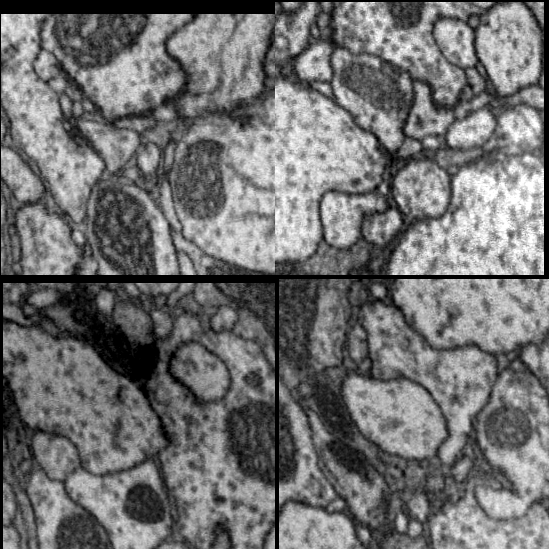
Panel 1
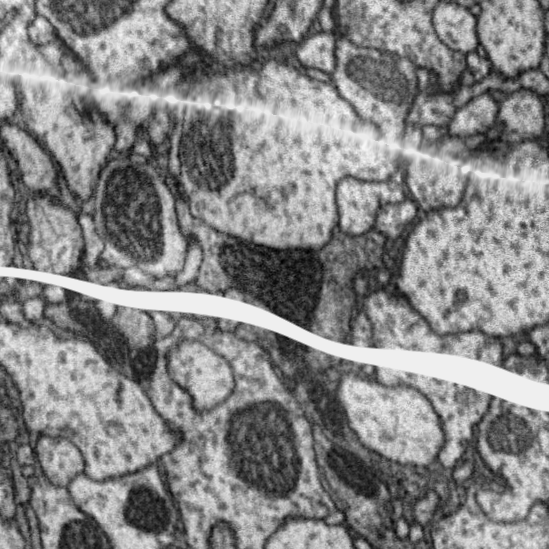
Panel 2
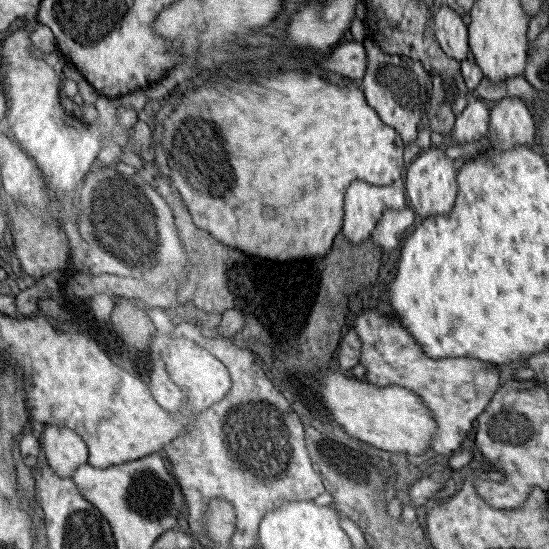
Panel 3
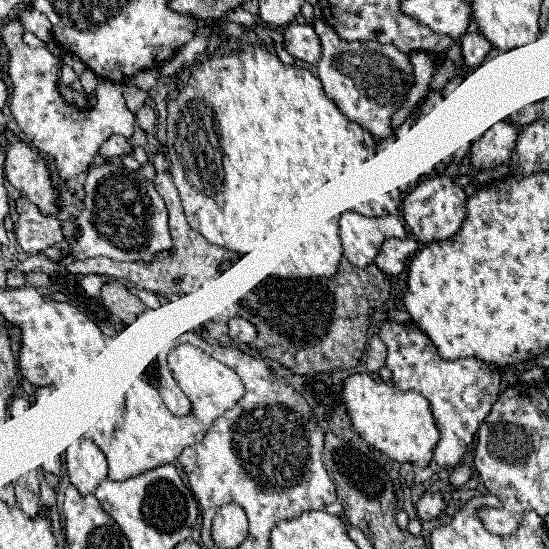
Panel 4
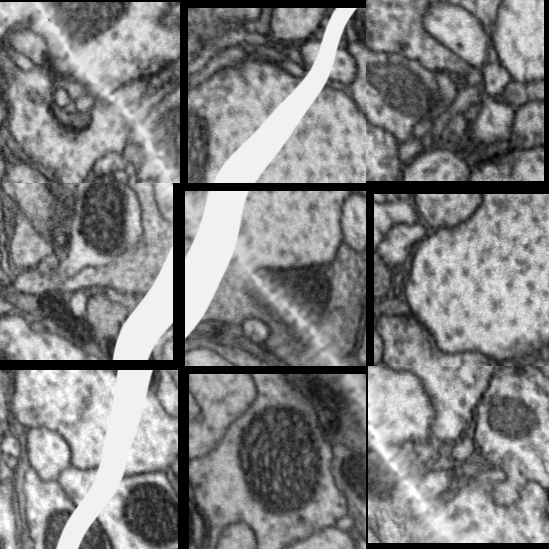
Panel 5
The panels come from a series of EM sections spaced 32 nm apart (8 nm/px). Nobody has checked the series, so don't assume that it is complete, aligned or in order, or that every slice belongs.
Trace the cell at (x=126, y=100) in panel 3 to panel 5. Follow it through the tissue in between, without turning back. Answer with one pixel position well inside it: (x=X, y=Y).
(x=133, y=89)

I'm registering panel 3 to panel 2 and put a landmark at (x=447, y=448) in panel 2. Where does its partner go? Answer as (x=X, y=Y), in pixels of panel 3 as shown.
(x=443, y=440)

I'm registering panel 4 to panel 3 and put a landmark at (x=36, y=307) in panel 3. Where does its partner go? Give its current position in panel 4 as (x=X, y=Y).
(x=27, y=279)

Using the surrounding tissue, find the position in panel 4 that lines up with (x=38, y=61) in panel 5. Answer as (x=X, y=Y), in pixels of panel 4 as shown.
(x=43, y=38)

